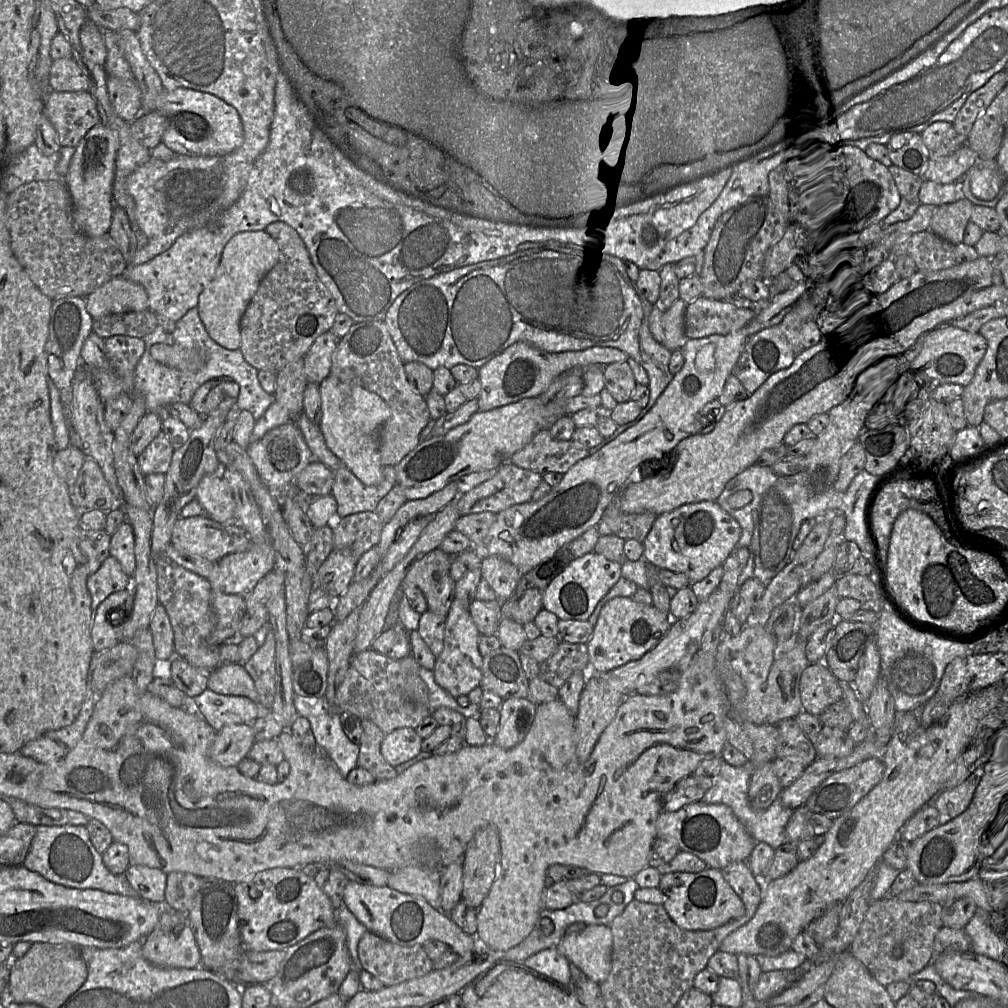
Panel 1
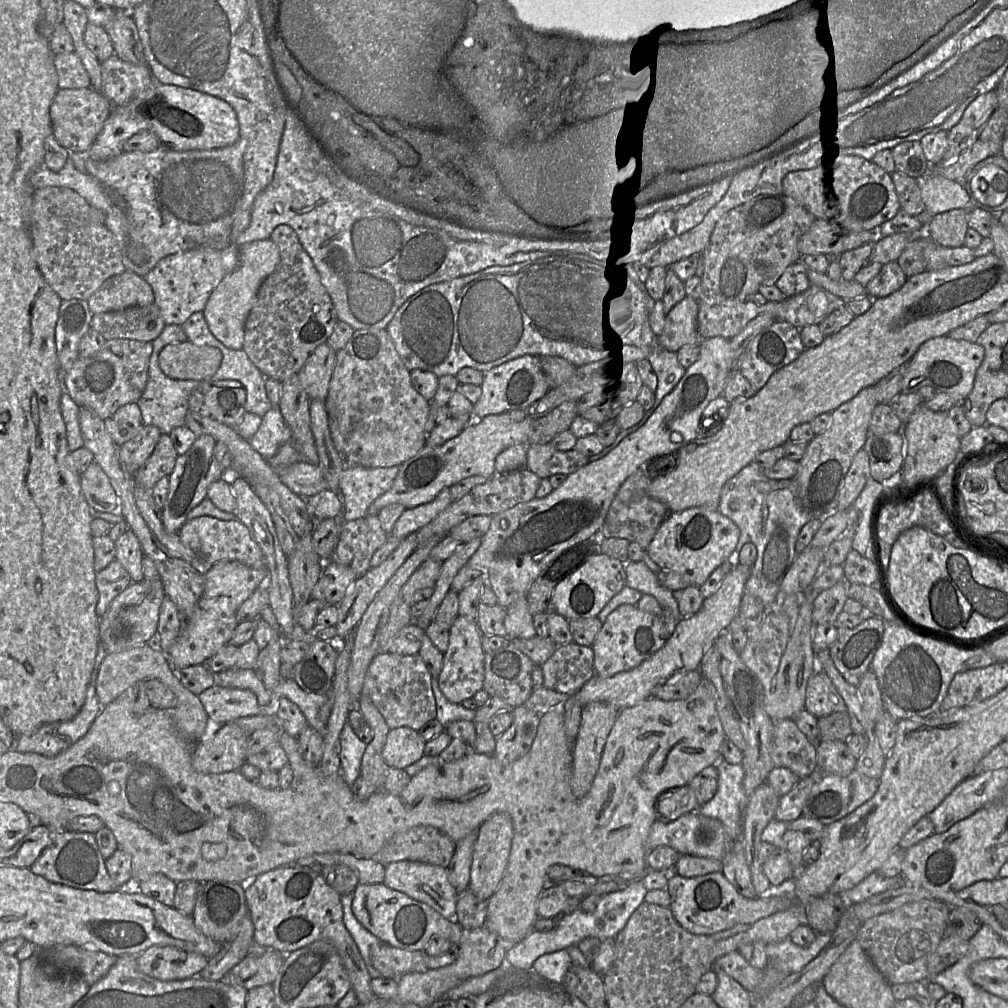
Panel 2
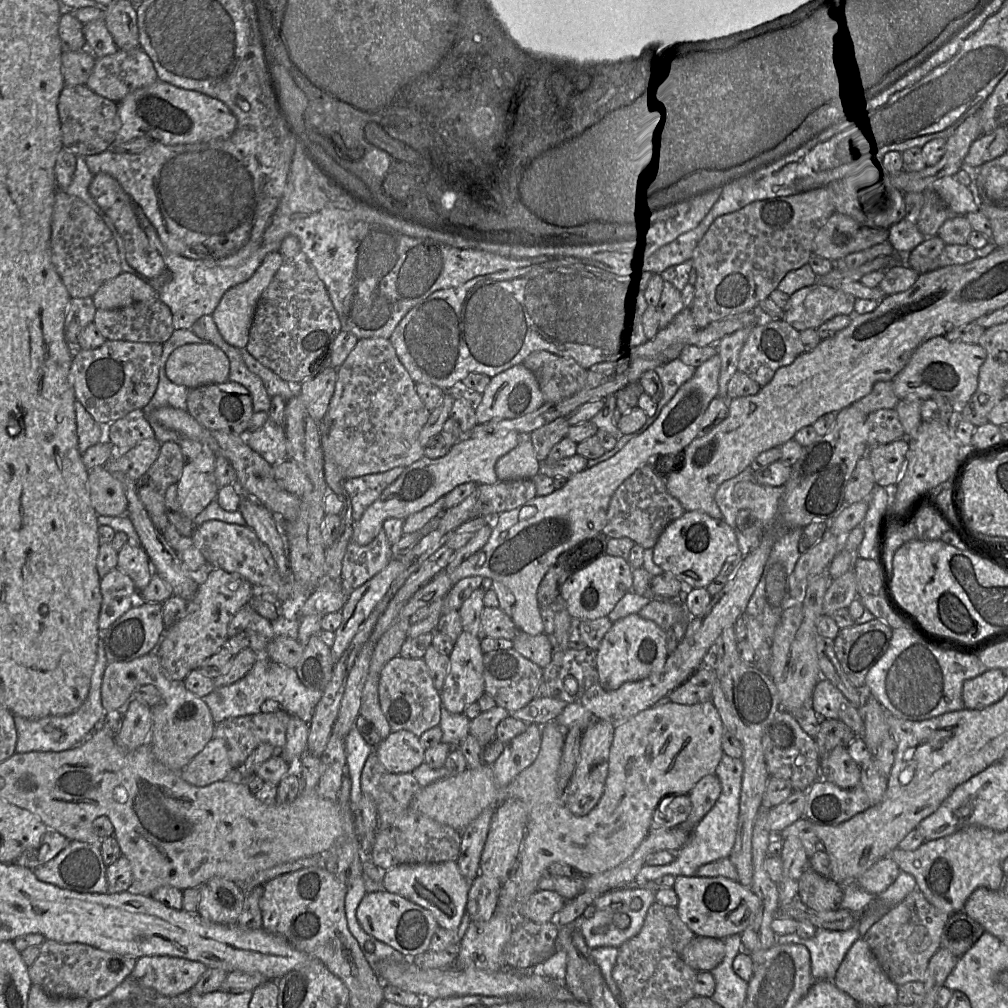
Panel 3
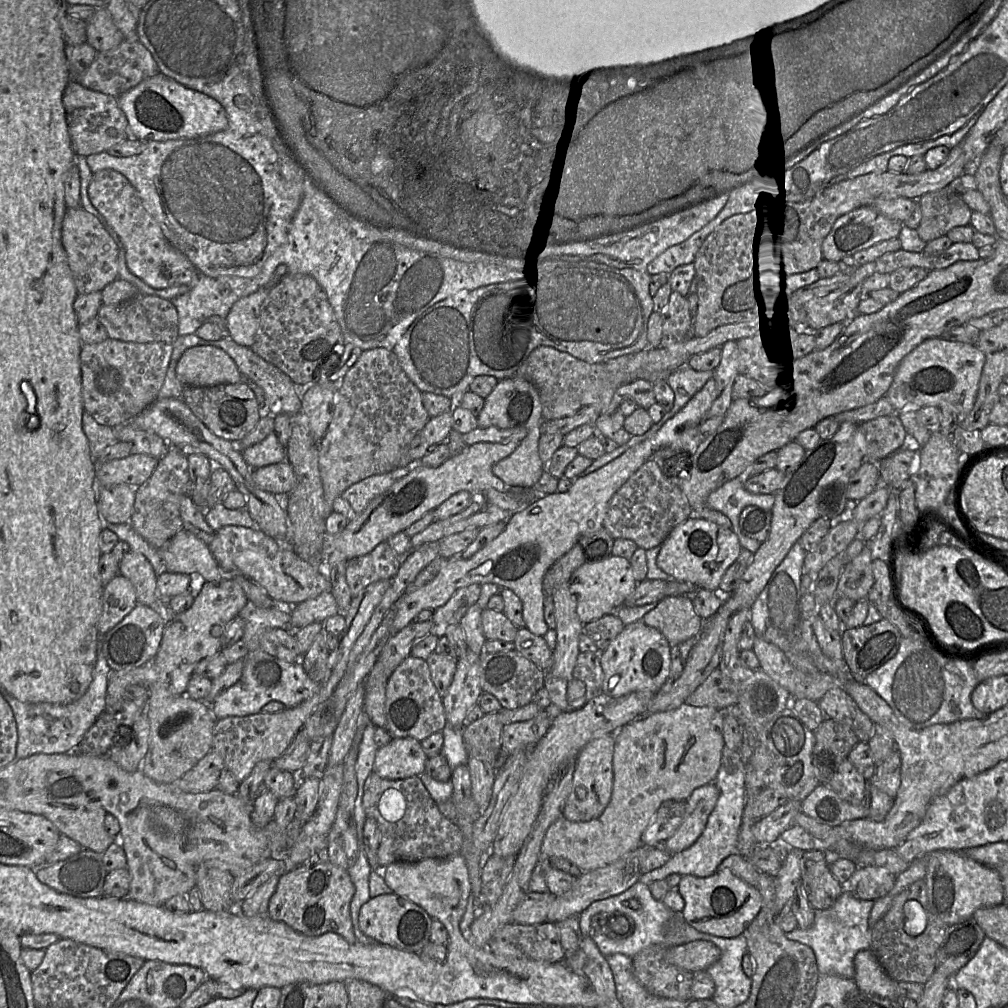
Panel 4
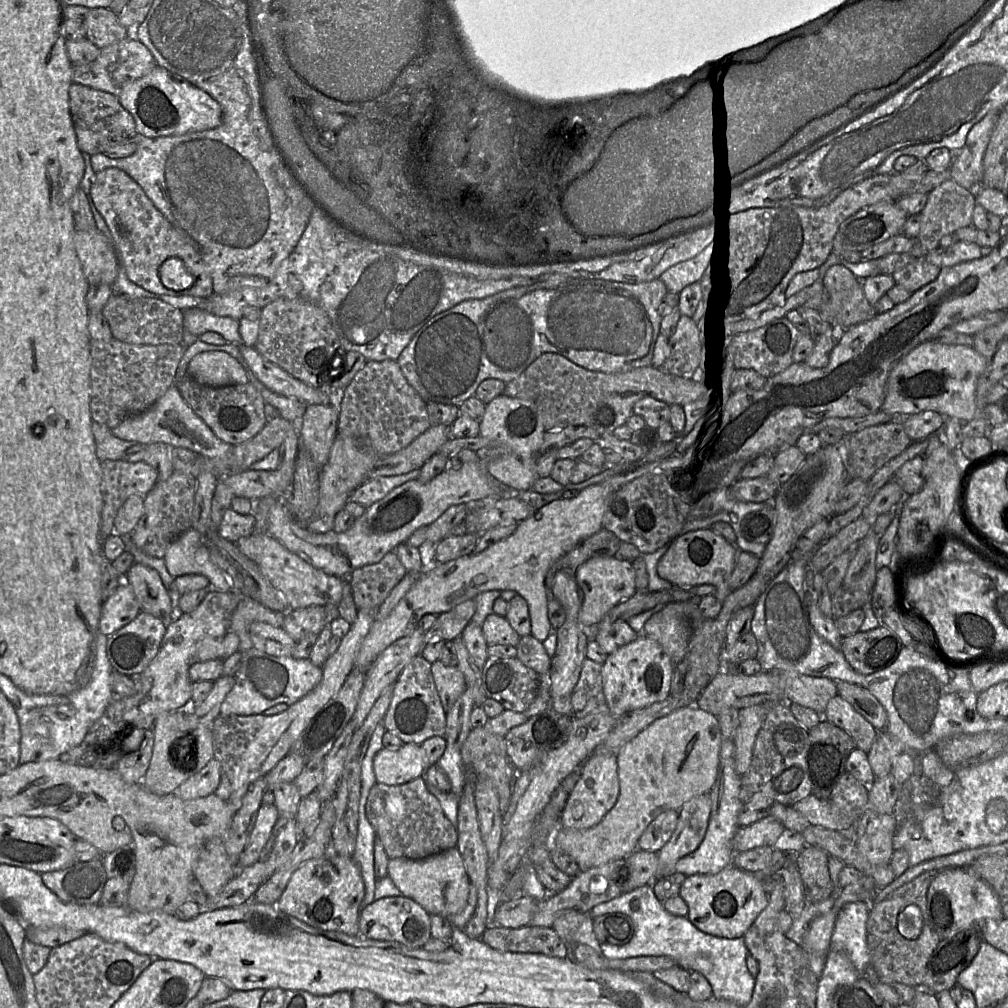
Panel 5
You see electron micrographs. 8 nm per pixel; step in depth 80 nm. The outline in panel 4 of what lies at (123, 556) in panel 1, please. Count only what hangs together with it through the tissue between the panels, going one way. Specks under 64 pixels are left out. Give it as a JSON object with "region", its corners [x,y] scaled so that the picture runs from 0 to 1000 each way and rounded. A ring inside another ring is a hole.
{"region":[[[129,546],[118,559],[118,568],[132,579],[137,599],[155,602],[165,612],[168,608],[165,596],[156,587],[156,570],[148,556],[140,549]]]}

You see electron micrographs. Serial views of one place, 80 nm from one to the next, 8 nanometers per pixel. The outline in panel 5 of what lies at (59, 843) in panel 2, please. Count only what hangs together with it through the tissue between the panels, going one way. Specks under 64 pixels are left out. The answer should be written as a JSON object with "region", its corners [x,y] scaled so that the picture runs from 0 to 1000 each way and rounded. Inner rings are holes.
{"region":[[[101,850],[40,867],[43,876],[62,894],[79,898],[99,896],[107,872]]]}

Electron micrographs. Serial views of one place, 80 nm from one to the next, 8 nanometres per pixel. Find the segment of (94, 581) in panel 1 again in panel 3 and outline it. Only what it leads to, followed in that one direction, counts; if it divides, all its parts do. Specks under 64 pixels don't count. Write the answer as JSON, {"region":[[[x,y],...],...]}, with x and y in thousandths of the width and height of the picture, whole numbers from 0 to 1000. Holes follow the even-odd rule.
{"region":[[[117,563],[99,574],[99,584],[98,623],[101,628],[136,598],[138,587],[132,575]]]}

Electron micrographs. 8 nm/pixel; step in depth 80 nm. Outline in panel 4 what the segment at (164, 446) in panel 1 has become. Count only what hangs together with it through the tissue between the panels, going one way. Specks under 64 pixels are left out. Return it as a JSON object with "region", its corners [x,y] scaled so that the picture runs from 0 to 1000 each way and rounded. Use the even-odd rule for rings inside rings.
{"region":[[[167,441],[166,448],[157,456],[151,471],[135,485],[133,508],[129,520],[152,544],[159,546],[182,526],[179,512],[181,492],[188,491],[190,477],[185,451],[181,443]]]}

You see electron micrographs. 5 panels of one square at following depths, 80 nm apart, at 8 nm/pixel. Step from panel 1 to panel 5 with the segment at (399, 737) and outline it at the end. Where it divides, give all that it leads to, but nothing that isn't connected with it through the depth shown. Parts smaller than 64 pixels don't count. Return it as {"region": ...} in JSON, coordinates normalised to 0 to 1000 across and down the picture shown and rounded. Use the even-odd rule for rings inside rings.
{"region":[[[401,737],[395,742],[380,741],[371,751],[373,774],[384,779],[406,776],[421,771],[423,754],[417,739]]]}

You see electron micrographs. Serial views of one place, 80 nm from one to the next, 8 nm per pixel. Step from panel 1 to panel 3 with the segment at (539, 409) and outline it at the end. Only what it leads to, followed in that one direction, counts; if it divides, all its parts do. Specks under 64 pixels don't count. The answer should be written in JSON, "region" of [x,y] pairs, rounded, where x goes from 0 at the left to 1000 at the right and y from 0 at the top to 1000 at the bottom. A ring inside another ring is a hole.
{"region":[[[511,428],[473,434],[461,434],[459,431],[441,452],[433,455],[419,453],[412,457],[402,463],[399,470],[363,504],[356,516],[350,516],[348,536],[355,541],[366,540],[380,525],[383,515],[402,515],[430,500],[456,480],[463,478],[471,478],[474,481],[492,480],[495,477],[491,467],[492,458],[497,452],[513,443],[518,435],[519,432]]]}

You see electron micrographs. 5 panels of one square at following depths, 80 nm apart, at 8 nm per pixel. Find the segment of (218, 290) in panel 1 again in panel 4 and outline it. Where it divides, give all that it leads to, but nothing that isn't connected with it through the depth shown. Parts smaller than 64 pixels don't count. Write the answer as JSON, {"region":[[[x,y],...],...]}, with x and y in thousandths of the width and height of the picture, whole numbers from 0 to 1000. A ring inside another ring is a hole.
{"region":[[[267,286],[237,297],[223,314],[226,334],[239,343],[248,344],[257,321],[259,303],[265,296]]]}

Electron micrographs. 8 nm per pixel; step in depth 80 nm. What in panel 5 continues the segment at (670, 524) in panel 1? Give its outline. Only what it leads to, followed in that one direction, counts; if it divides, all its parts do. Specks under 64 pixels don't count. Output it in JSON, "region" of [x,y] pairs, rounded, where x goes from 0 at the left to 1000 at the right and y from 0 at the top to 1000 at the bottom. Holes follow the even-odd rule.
{"region":[[[706,524],[685,527],[673,531],[665,538],[662,547],[653,558],[652,567],[657,574],[666,577],[668,580],[691,581],[705,579],[710,583],[708,591],[717,597],[718,593],[726,587],[722,581],[722,576],[729,563],[732,547],[734,546],[732,546],[727,539],[709,528]]]}

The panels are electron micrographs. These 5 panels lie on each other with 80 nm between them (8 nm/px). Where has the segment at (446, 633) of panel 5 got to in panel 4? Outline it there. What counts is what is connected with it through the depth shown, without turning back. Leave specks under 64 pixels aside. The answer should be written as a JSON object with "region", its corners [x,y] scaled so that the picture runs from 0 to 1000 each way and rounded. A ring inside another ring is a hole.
{"region":[[[475,579],[458,582],[439,601],[431,605],[427,629],[434,632],[441,631],[444,621],[456,619],[464,604],[473,598],[476,585]]]}

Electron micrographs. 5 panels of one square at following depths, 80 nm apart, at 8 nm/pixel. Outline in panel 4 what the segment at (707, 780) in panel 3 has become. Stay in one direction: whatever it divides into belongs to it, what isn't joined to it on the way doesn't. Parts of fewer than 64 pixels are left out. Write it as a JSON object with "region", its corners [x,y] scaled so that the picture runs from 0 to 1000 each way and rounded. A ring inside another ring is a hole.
{"region":[[[709,777],[690,782],[681,794],[677,816],[659,836],[658,842],[665,848],[669,848],[688,838],[697,826],[712,792],[713,785]]]}

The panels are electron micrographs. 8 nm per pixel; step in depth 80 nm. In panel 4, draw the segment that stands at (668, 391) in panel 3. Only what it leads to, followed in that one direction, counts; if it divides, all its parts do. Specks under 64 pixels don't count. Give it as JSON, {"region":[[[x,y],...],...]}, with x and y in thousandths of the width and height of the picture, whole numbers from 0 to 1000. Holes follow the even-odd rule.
{"region":[[[678,361],[674,365],[668,367],[661,378],[669,389],[669,403],[661,410],[661,405],[658,404],[659,412],[655,419],[659,421],[663,416],[670,412],[682,401],[688,392],[697,385],[702,376],[707,373],[708,367],[690,368],[683,361]]]}

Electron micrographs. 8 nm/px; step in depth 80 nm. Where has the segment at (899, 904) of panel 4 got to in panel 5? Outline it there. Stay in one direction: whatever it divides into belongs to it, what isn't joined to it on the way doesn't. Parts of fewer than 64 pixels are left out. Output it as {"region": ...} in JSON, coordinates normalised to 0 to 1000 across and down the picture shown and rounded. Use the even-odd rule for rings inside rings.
{"region":[[[936,862],[918,865],[903,875],[887,883],[880,891],[868,897],[861,909],[860,937],[863,946],[863,960],[873,971],[872,974],[891,974],[914,980],[920,955],[933,935],[931,927],[921,916],[920,886],[927,870]],[[902,898],[909,898],[917,907],[913,928],[909,932],[900,932],[891,924],[891,910]]]}

